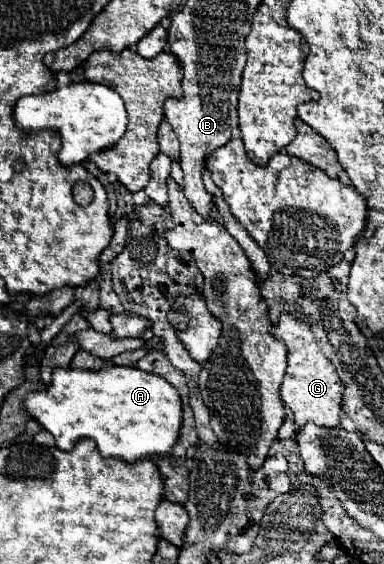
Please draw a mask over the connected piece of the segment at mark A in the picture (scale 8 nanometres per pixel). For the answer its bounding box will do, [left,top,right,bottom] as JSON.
[23,366,181,462]

